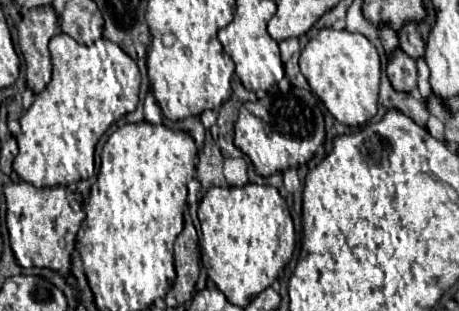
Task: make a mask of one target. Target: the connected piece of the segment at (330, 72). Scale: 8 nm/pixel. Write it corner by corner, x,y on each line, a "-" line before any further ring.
326,27
304,47
300,55
300,71
308,79
312,91
320,97
336,121
346,127
362,127
376,115
380,87
380,55
376,47
360,33
336,31

